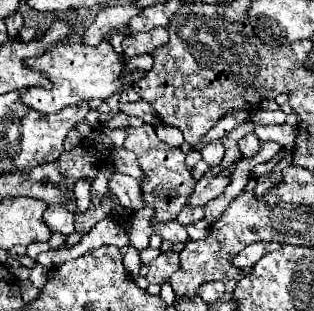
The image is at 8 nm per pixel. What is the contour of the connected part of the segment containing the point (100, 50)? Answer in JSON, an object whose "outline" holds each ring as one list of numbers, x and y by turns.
{"outline":[[102,41,96,47,88,47,82,43,56,45,56,47,50,47,48,51,44,51,40,57,24,59,24,65,34,71,40,71,42,75,46,75,52,81,52,89,30,87,30,89,22,89,22,93,20,93,20,101,26,107,30,107,42,115,60,113,66,105,76,105,82,101,108,99,110,95,114,95,116,91,120,91,124,87,120,81,120,75,126,69,126,65,120,61,118,53,114,53,114,49,108,41]]}

